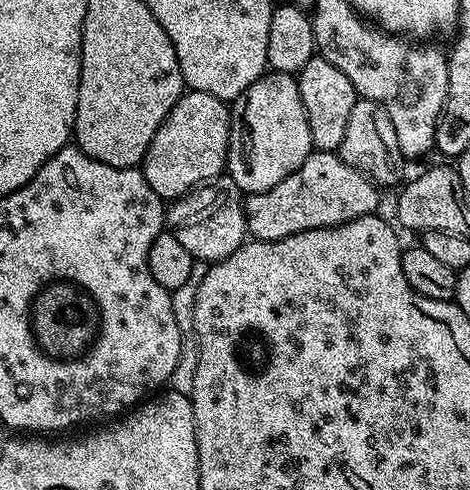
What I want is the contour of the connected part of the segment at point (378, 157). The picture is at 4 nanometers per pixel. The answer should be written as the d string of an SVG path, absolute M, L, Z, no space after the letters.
M356 98L337 154L343 158L345 165L353 165L357 173L369 177L383 189L398 188L405 179L403 170L409 167L408 160L401 153L401 145L397 145L397 132L393 130L393 121L389 121L389 113L385 113L385 109L377 101L368 99Z

